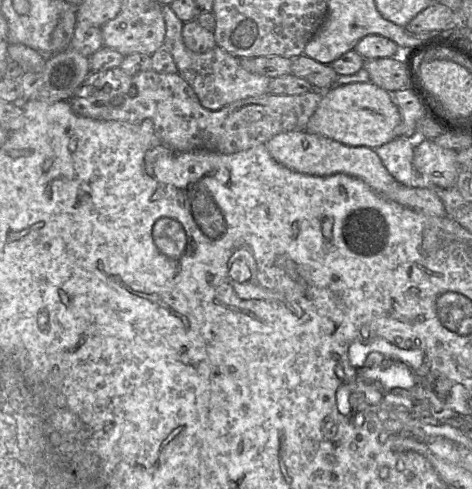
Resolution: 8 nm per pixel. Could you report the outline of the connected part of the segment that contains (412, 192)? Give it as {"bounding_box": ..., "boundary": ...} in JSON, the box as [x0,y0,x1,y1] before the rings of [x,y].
{"bounding_box":[266,130,446,217],"boundary":[[[306,130],[279,133],[266,142],[266,147],[275,161],[293,171],[314,176],[347,174],[363,180],[376,193],[405,207],[436,217],[446,216],[444,205],[434,191],[409,187],[398,182],[388,172],[373,148],[348,146]]]}

